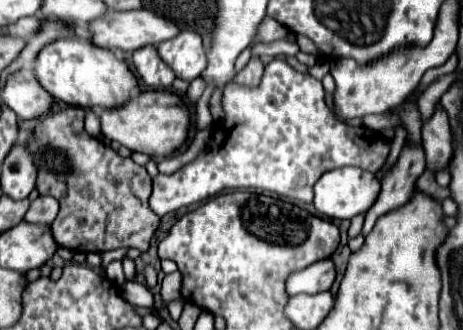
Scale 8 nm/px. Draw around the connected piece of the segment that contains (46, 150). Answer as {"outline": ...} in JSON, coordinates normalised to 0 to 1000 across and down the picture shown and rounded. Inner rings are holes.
{"outline":[[[132,321],[119,339],[106,339],[76,376],[67,412],[50,430],[58,461],[71,473],[80,503],[80,582],[89,594],[114,594],[127,612],[127,648],[110,679],[110,703],[123,739],[158,764],[227,764],[279,739],[300,764],[322,752],[326,715],[343,679],[343,655],[322,642],[322,576],[326,533],[283,479],[257,473],[248,455],[227,442],[214,418],[201,418],[184,400],[184,333],[171,321]]]}

